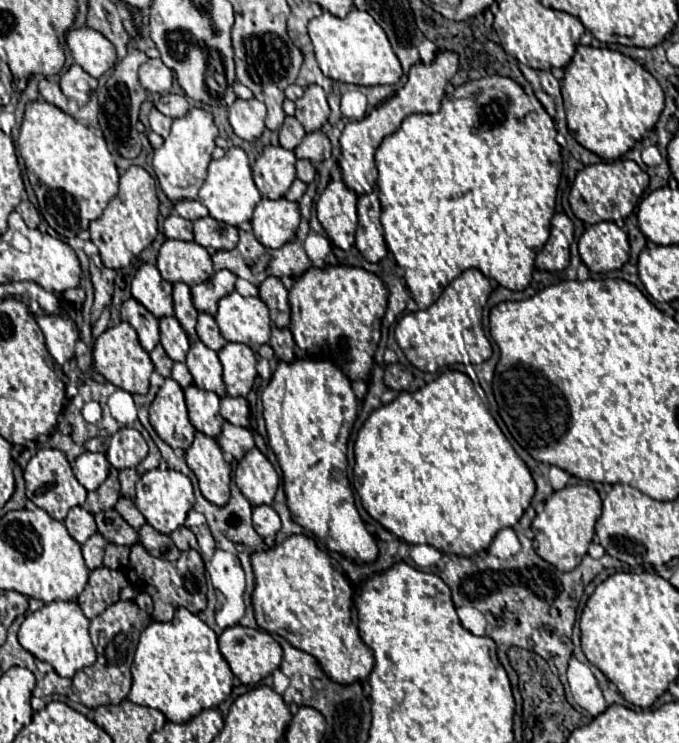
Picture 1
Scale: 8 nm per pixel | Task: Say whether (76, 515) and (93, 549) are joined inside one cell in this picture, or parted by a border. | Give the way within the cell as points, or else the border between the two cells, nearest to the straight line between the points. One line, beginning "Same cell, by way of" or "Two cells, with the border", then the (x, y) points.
Two cells, with the border (81, 545), (85, 544), (86, 540), (88, 540), (90, 536), (93, 536), (95, 533), (97, 533)

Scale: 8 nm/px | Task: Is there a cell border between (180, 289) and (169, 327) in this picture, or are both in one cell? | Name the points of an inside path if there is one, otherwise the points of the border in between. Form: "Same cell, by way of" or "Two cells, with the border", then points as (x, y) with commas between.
Two cells, with the border (174, 315), (176, 315), (176, 318), (178, 318), (180, 324), (184, 327), (185, 333), (188, 333), (189, 339), (191, 339)

